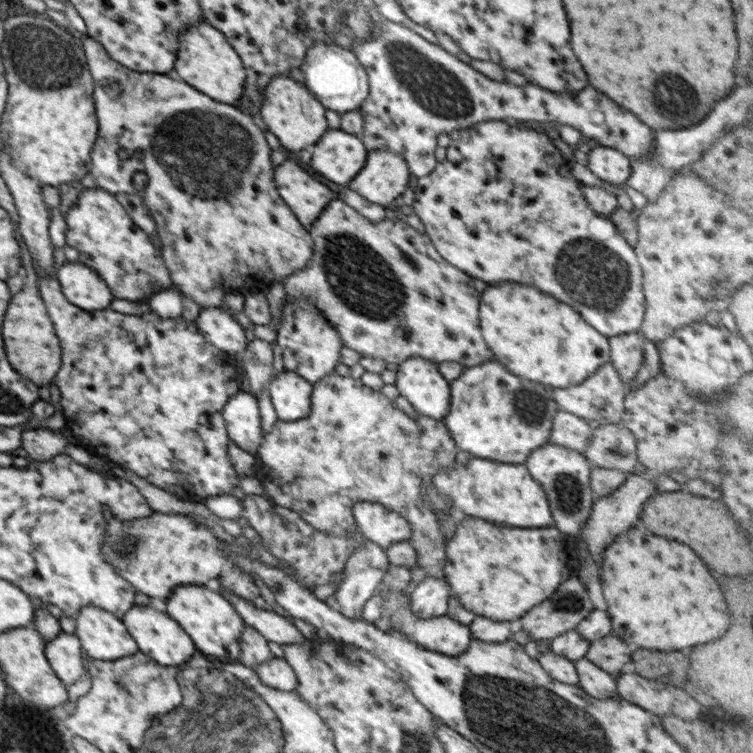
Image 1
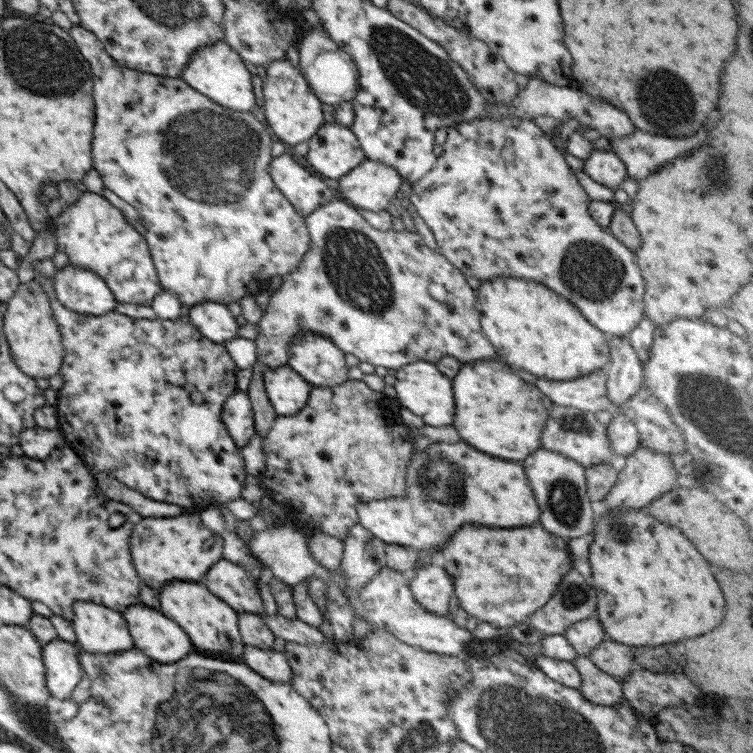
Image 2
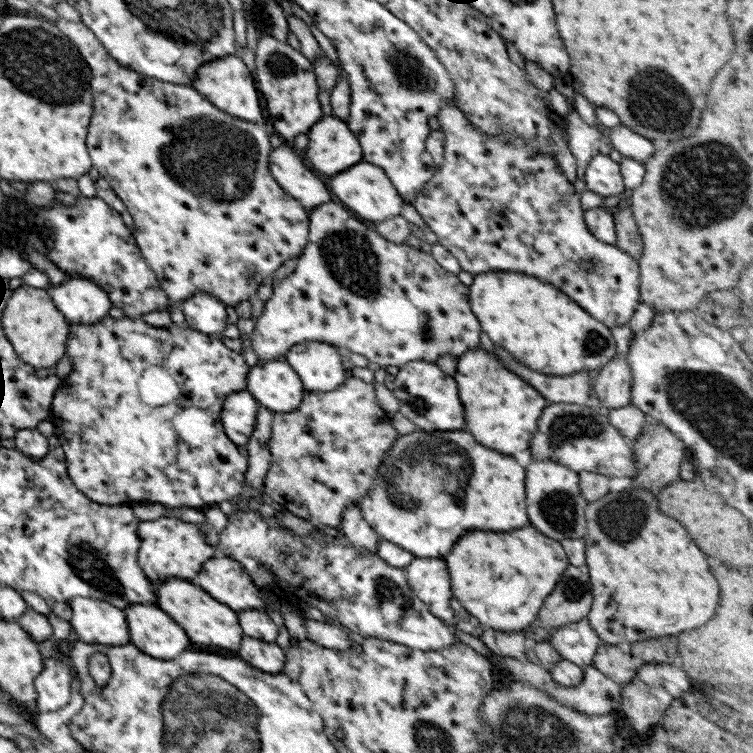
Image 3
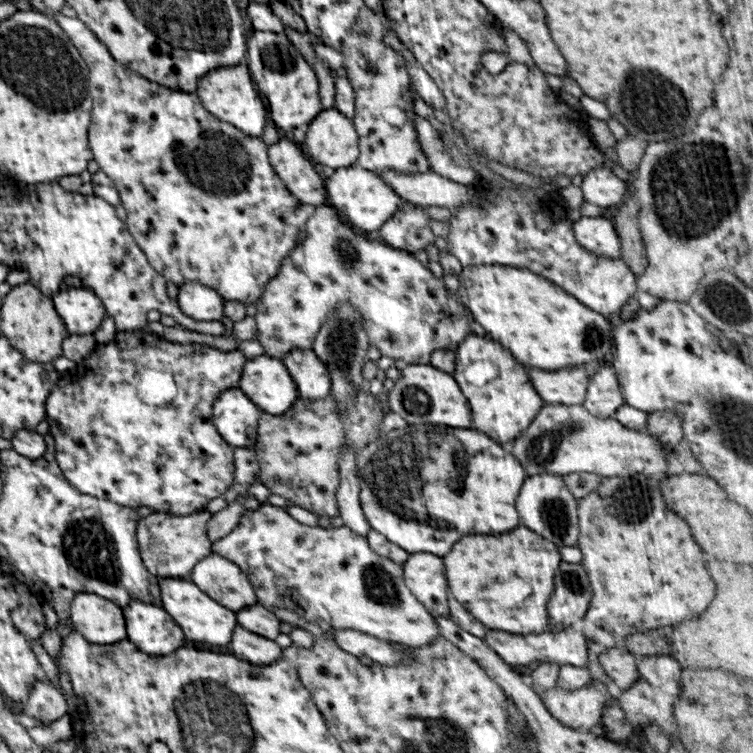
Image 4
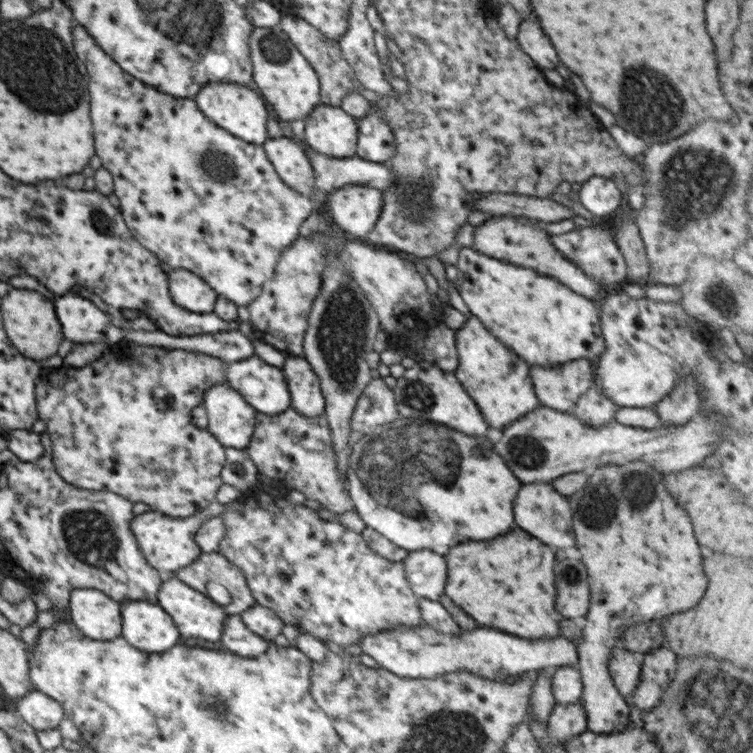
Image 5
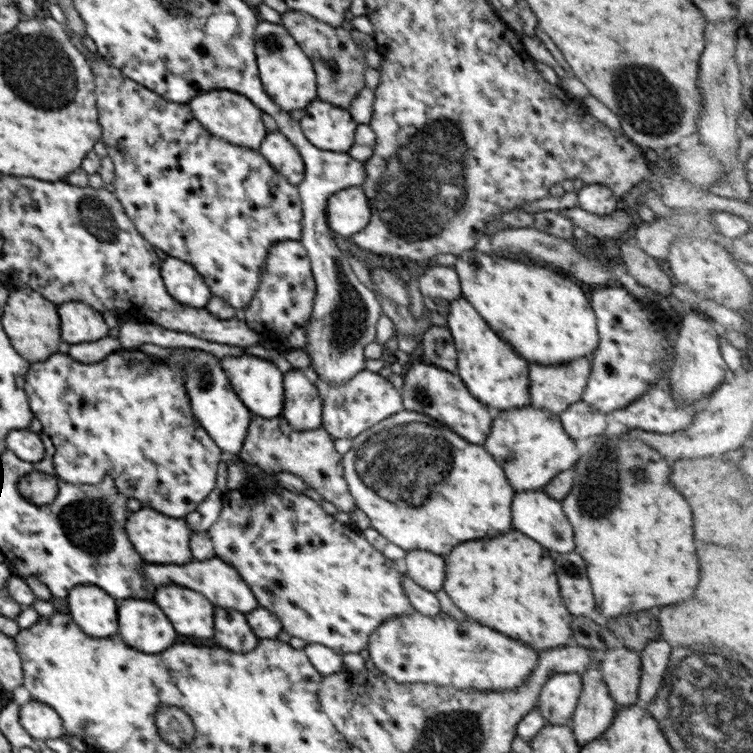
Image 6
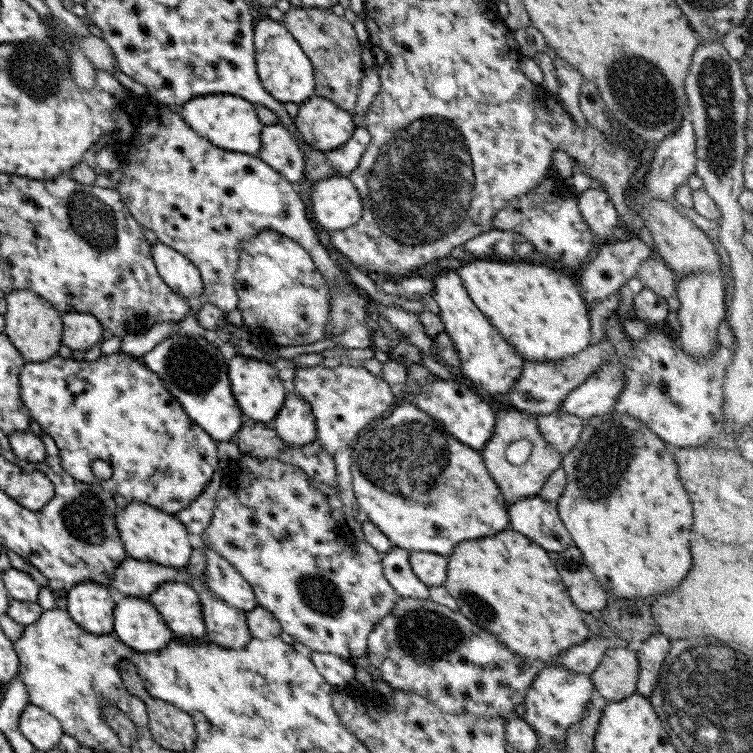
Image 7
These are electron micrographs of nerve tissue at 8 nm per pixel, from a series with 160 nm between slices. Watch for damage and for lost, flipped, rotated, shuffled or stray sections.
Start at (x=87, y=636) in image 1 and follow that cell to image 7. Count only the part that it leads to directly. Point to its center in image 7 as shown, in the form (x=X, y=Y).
(x=92, y=607)

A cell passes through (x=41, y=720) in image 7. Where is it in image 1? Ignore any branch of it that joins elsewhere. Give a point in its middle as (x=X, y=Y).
(x=65, y=653)

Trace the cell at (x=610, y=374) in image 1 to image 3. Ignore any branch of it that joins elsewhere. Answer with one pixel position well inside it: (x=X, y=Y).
(x=576, y=390)

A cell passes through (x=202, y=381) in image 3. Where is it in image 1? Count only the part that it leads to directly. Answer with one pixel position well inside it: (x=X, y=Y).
(x=146, y=393)

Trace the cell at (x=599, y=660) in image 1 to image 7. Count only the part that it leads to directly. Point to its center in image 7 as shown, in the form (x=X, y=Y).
(x=617, y=677)

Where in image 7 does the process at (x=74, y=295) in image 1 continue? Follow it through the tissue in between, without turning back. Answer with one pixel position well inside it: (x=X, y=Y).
(x=81, y=331)

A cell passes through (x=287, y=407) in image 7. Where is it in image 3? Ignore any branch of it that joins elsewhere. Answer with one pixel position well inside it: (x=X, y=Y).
(x=319, y=365)

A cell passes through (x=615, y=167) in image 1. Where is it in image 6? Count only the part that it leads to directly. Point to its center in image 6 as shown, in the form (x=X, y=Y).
(x=595, y=199)

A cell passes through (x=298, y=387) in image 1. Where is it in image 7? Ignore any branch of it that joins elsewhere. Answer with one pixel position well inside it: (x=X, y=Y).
(x=257, y=387)

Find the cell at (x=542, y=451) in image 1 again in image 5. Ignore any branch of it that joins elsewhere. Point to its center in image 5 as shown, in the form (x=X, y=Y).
(x=542, y=512)

